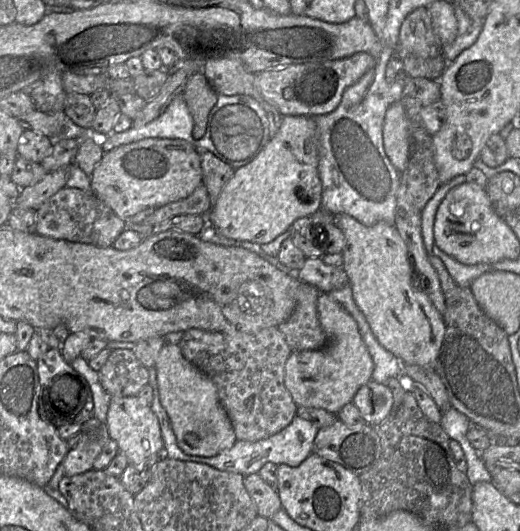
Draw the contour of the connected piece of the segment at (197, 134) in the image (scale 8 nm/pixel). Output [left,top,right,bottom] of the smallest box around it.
[181,70,217,139]

